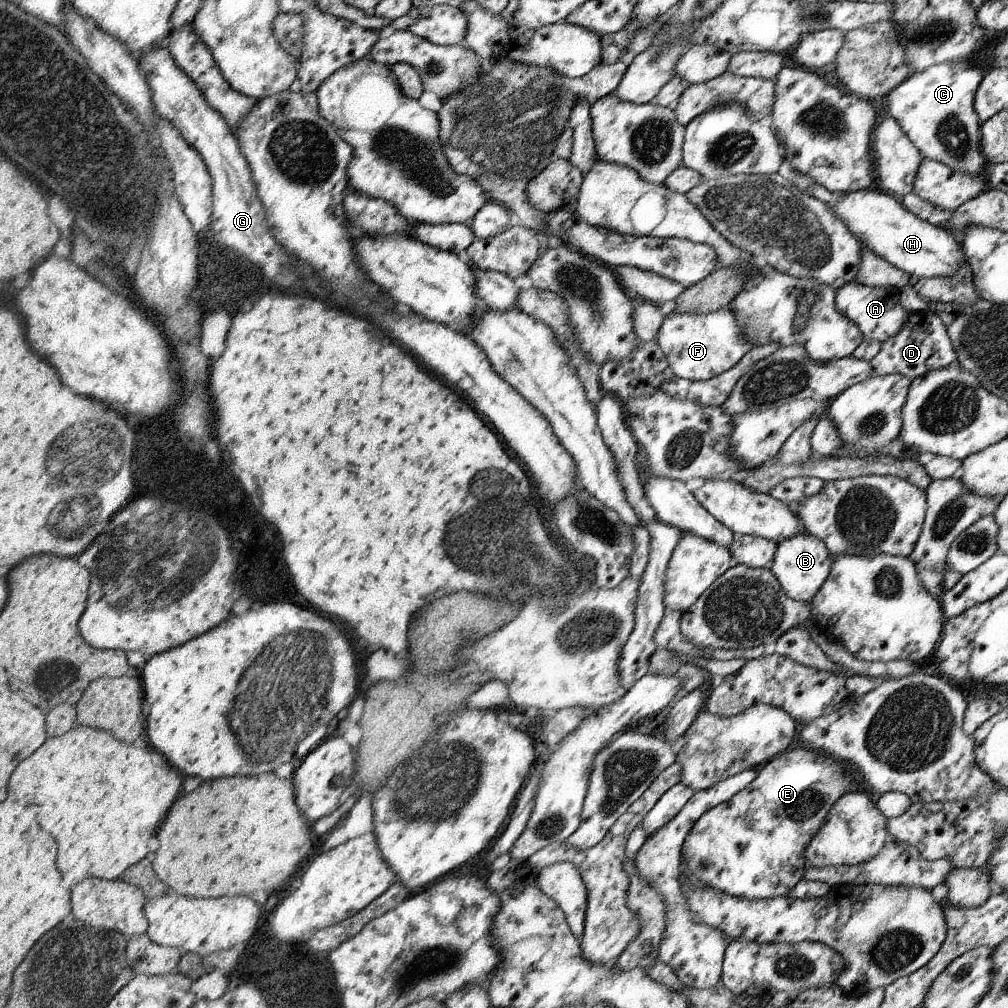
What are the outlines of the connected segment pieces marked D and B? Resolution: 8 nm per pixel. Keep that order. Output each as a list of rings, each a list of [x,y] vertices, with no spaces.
[[[929,309],[907,315],[908,319],[902,330],[896,336],[885,340],[878,354],[869,360],[875,376],[900,374],[913,380],[926,372],[946,368],[948,364],[957,362],[956,352],[941,317]]]
[[[804,532],[795,534],[777,544],[769,569],[773,571],[782,590],[790,598],[808,603],[822,590],[822,586],[830,582],[834,568],[833,559],[821,539]]]

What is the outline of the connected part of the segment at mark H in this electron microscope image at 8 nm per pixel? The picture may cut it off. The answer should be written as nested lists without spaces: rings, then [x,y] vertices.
[[[880,188],[835,194],[829,205],[842,218],[842,222],[848,224],[850,231],[865,245],[864,248],[870,248],[880,258],[884,258],[910,276],[956,276],[962,272],[964,266],[970,264],[961,243],[961,235],[918,218],[901,205],[900,199],[885,191],[880,192]]]

